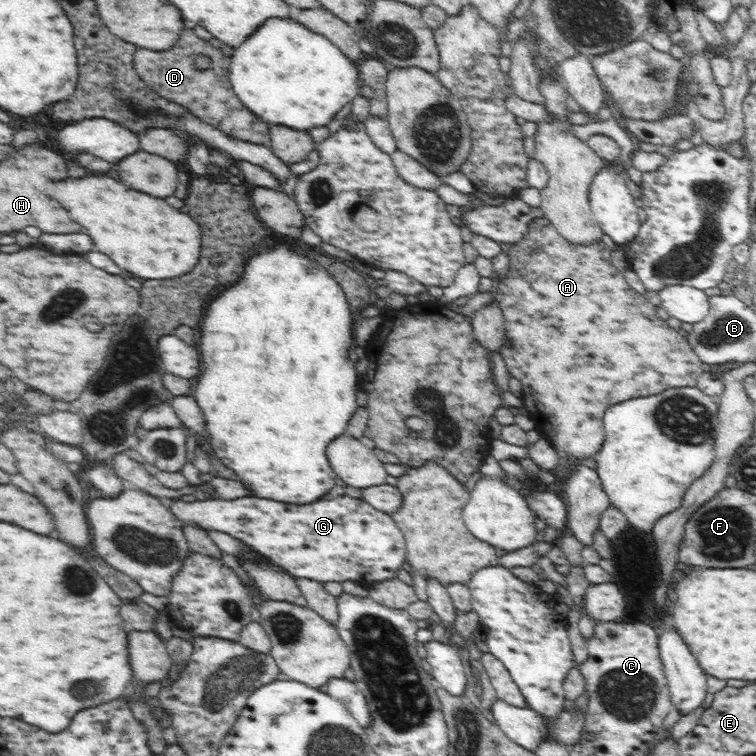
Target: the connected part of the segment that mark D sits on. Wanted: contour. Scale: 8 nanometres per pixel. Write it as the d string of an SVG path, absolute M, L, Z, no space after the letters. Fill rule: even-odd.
M183 27L174 47L169 50L154 51L138 47L134 54L133 67L146 86L160 96L188 108L202 122L217 127L235 139L270 147L269 124L254 116L232 90L228 77L230 63L231 58L224 56L218 48L200 39L194 30ZM198 55L206 55L212 60L209 69L195 67L194 58Z

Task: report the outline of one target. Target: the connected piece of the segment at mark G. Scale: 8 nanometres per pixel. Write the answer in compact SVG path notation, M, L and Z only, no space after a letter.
M339 491L330 499L318 499L316 502L310 504L296 505L282 503L276 500L270 500L266 498L256 497L254 495L246 495L244 497L239 497L233 500L224 499L208 499L208 500L198 500L193 502L185 502L182 499L167 499L167 507L172 511L174 516L182 521L184 524L196 525L197 527L202 527L203 531L214 530L217 532L224 532L234 538L240 539L245 544L254 548L258 553L267 557L272 563L282 567L288 571L293 577L298 579L310 579L318 582L346 582L346 580L353 581L357 584L368 586L369 584L380 583L386 579L394 579L397 577L396 570L402 568L402 564L406 562L406 542L401 530L398 525L394 523L393 517L390 513L382 512L371 504L368 504L362 498L352 498L345 495Z

